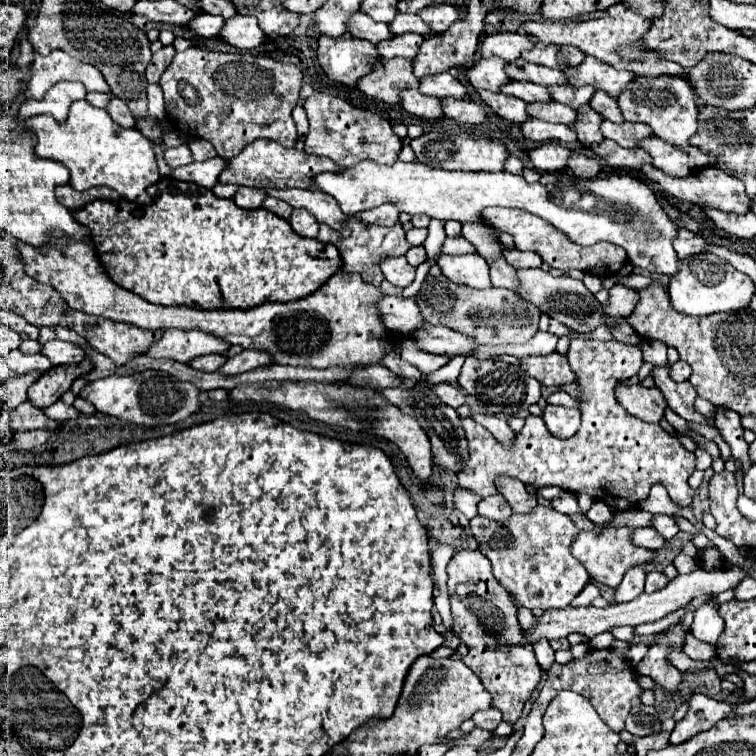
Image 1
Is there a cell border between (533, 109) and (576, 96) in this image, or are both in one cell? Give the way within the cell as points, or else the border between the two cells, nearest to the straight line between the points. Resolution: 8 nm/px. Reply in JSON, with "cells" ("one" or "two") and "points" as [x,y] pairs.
{"cells":"two","points":[[552,100],[558,101],[559,103],[564,103],[565,105],[568,105],[569,107],[572,107],[576,110]]}

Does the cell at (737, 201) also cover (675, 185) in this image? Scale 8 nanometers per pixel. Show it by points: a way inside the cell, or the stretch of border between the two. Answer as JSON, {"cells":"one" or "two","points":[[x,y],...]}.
{"cells":"one","points":[[704,194]]}

